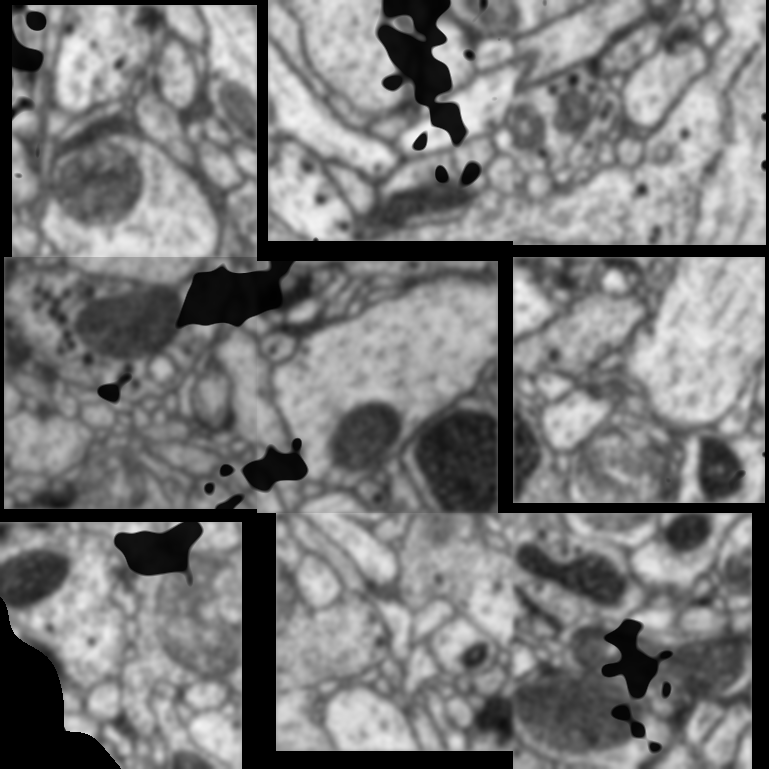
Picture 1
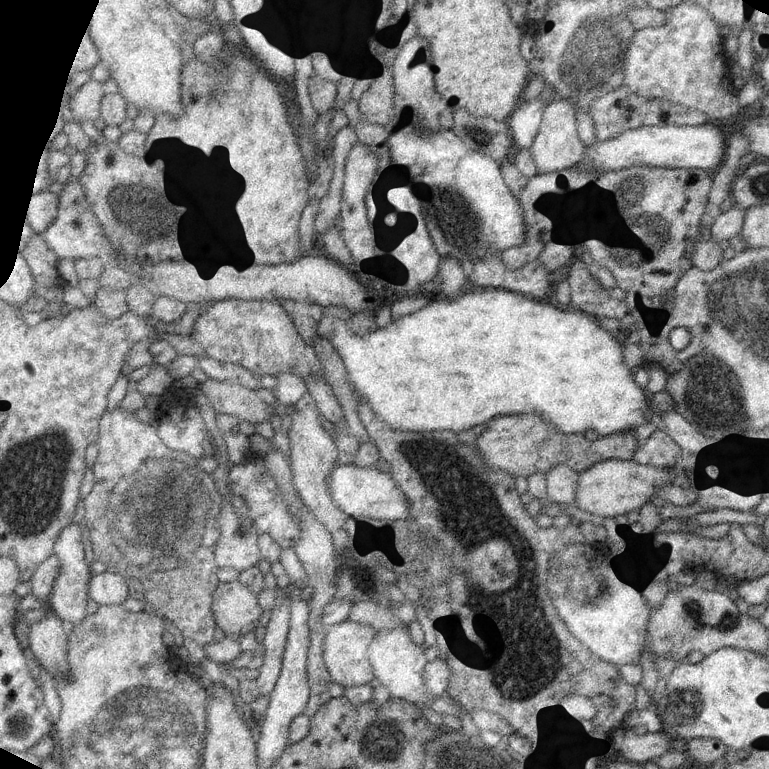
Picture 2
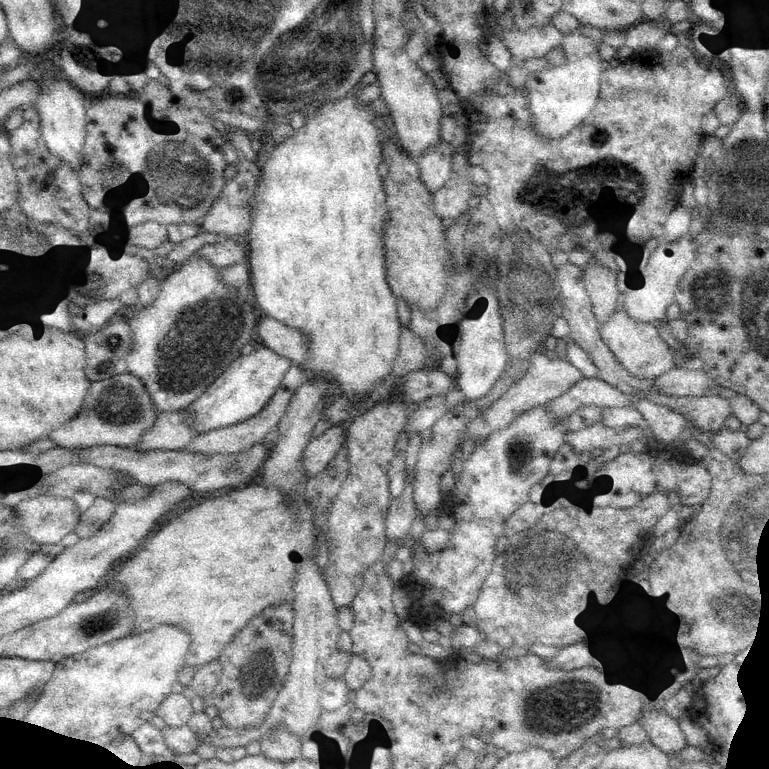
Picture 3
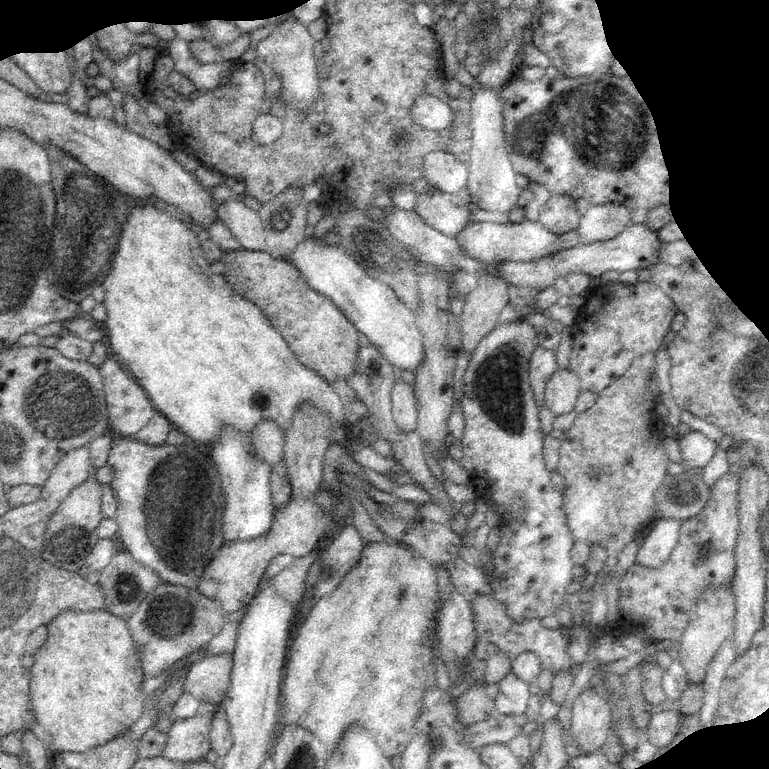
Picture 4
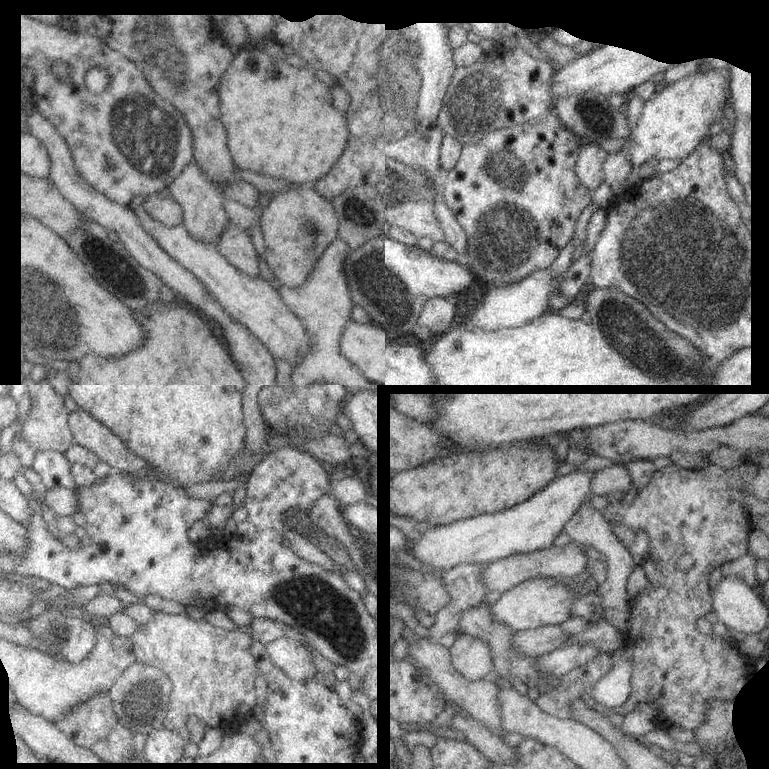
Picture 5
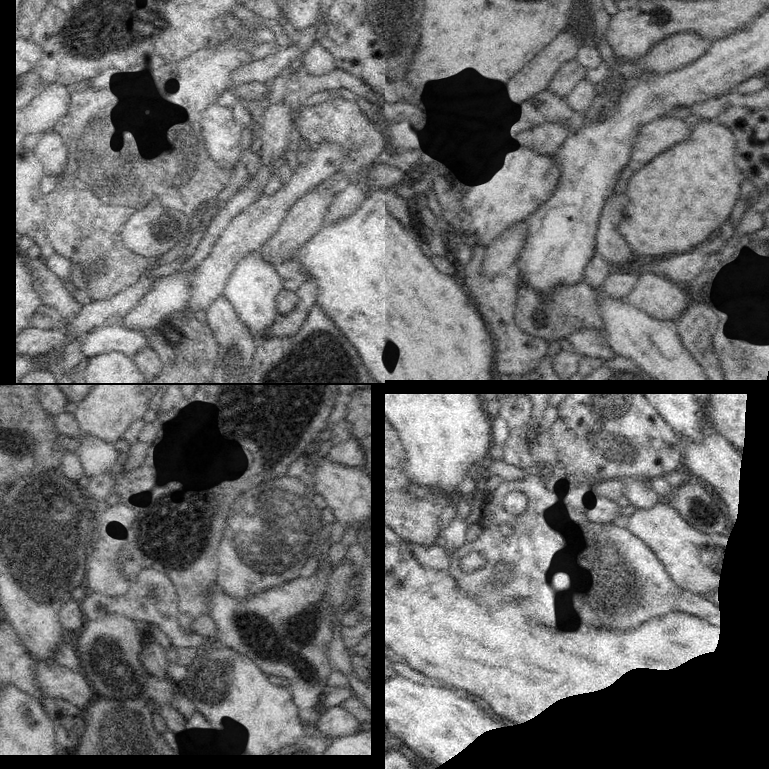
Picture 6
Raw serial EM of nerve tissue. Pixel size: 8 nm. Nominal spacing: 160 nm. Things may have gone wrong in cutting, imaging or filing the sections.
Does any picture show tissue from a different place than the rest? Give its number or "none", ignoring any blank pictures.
none

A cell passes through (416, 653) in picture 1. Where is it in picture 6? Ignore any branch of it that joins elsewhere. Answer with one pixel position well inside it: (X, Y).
(104, 340)

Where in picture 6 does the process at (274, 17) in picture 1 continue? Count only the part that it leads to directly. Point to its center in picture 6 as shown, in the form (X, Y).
(656, 137)

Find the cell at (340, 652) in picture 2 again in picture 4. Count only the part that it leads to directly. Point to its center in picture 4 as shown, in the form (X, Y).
(528, 240)

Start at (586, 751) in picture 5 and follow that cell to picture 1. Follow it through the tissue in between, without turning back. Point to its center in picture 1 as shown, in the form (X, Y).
(444, 555)

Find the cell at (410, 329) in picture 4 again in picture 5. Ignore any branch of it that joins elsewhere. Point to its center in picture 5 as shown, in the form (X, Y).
(536, 525)

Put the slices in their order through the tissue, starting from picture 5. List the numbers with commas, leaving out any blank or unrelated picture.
5, 4, 3, 2, 6, 1

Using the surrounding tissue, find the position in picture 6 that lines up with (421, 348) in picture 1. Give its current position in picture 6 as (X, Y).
(409, 327)

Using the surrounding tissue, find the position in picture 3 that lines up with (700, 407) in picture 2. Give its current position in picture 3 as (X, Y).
(317, 75)

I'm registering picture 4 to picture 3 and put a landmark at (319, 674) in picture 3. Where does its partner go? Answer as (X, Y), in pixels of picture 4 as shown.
(491, 700)

